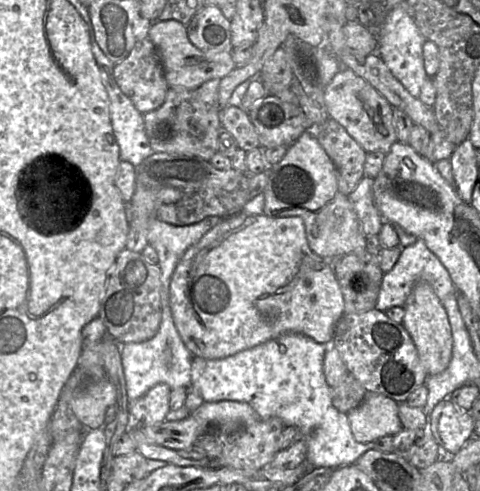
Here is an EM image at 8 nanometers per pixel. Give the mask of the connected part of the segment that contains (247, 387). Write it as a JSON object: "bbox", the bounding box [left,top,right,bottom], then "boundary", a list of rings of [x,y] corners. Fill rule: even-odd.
{"bbox":[191,333,374,468],"boundary":[[[285,333],[262,344],[223,359],[193,357],[191,385],[201,394],[204,402],[222,400],[248,403],[261,419],[280,418],[286,426],[297,426],[307,445],[306,463],[310,467],[339,468],[352,465],[367,451],[374,449],[374,442],[359,443],[351,432],[348,416],[339,412],[332,403],[332,388],[324,374],[324,357],[331,344],[318,343],[299,333]]]}

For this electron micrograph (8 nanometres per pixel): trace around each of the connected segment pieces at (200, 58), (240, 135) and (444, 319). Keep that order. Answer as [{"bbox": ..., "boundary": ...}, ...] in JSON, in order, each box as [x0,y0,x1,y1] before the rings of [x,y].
[{"bbox":[148,20,236,90],"boundary":[[[176,20],[152,22],[148,33],[149,39],[156,47],[165,78],[171,88],[192,90],[211,79],[221,79],[236,68],[231,50],[221,52],[204,52],[194,46],[188,36],[186,26]]]},{"bbox":[220,105,260,152],"boundary":[[[228,105],[221,109],[220,121],[222,129],[233,136],[238,148],[245,152],[260,148],[258,133],[246,111]]]},{"bbox":[402,281,453,375],"boundary":[[[420,281],[414,285],[404,309],[405,316],[402,324],[412,338],[427,374],[435,375],[443,372],[452,357],[453,338],[448,315],[442,301],[430,284]]]}]

